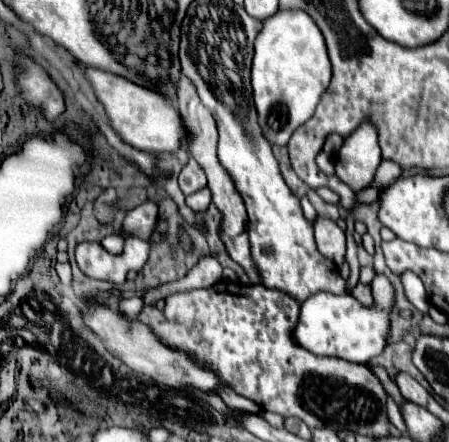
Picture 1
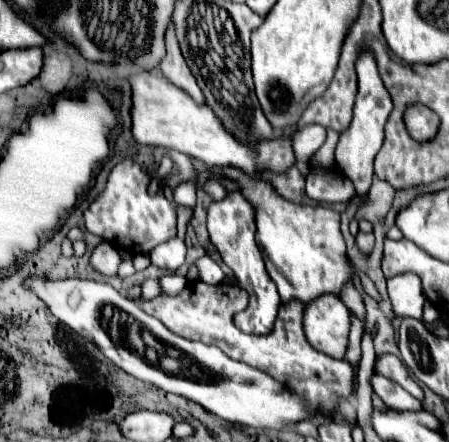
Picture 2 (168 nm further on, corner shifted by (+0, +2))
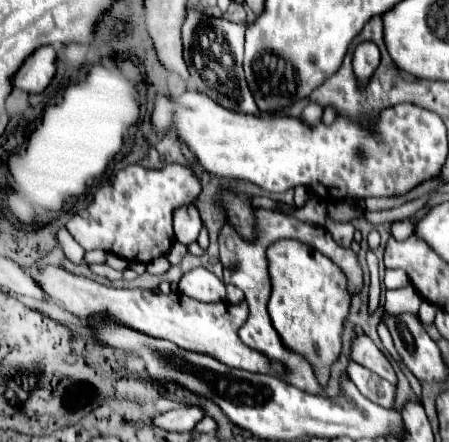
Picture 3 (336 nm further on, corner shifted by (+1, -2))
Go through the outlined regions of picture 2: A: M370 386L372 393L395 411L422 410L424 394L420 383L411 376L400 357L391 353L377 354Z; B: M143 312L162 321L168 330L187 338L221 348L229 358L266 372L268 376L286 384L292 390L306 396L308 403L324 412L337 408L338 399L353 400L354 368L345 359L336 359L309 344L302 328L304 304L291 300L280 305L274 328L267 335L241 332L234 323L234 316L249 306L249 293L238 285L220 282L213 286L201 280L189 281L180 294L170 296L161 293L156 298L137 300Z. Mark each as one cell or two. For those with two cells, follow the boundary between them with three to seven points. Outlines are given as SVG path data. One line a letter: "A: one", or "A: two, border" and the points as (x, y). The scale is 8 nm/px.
A: two, border (374, 373), (377, 372), (393, 379), (420, 401)
B: one

